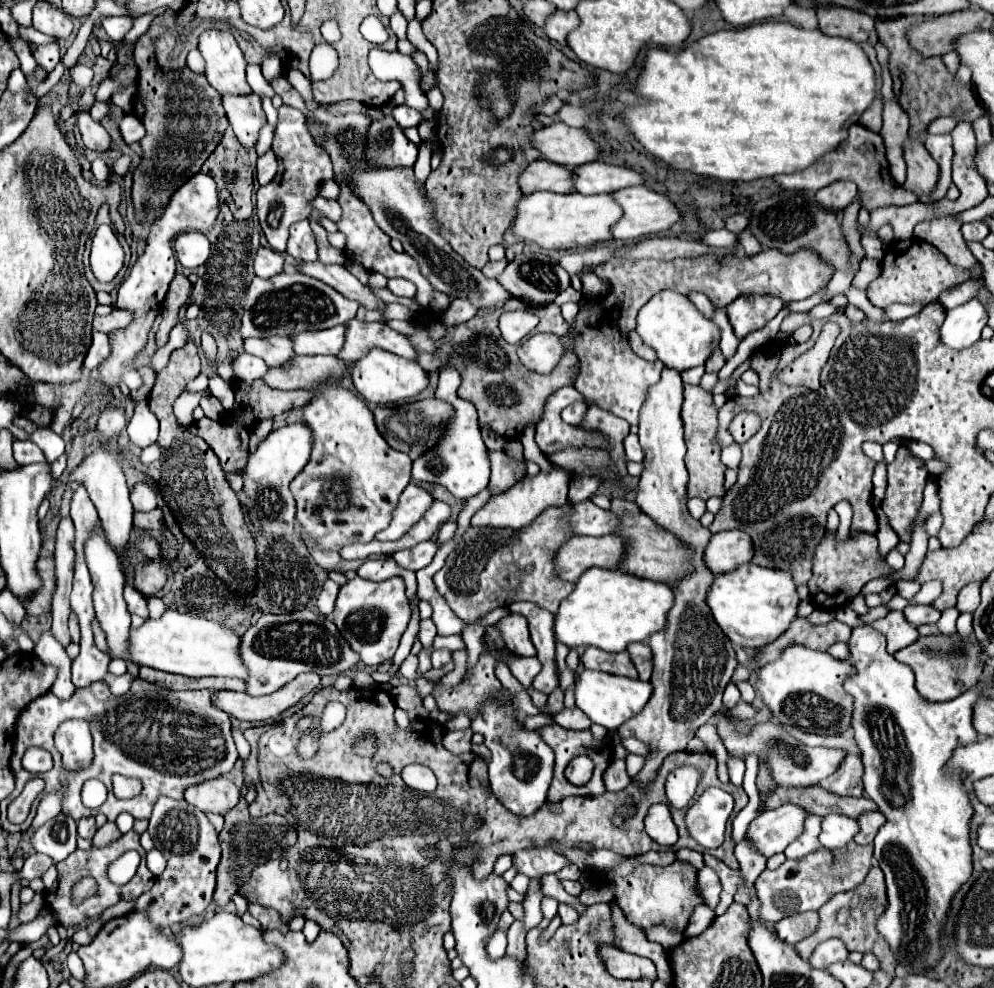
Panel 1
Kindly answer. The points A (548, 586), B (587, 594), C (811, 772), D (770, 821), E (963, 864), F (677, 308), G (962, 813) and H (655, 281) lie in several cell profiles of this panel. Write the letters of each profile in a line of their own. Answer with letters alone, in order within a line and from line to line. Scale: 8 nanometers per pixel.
A
B
C
D
E G
F
H

